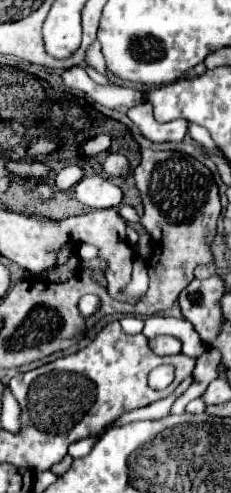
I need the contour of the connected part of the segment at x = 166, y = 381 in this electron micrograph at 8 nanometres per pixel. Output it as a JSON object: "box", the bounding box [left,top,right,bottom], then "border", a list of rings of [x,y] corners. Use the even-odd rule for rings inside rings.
{"box":[148,366,174,390],"border":[[[158,366],[150,372],[148,386],[152,390],[164,390],[172,384],[172,380],[174,380],[174,368],[172,366]]]}

